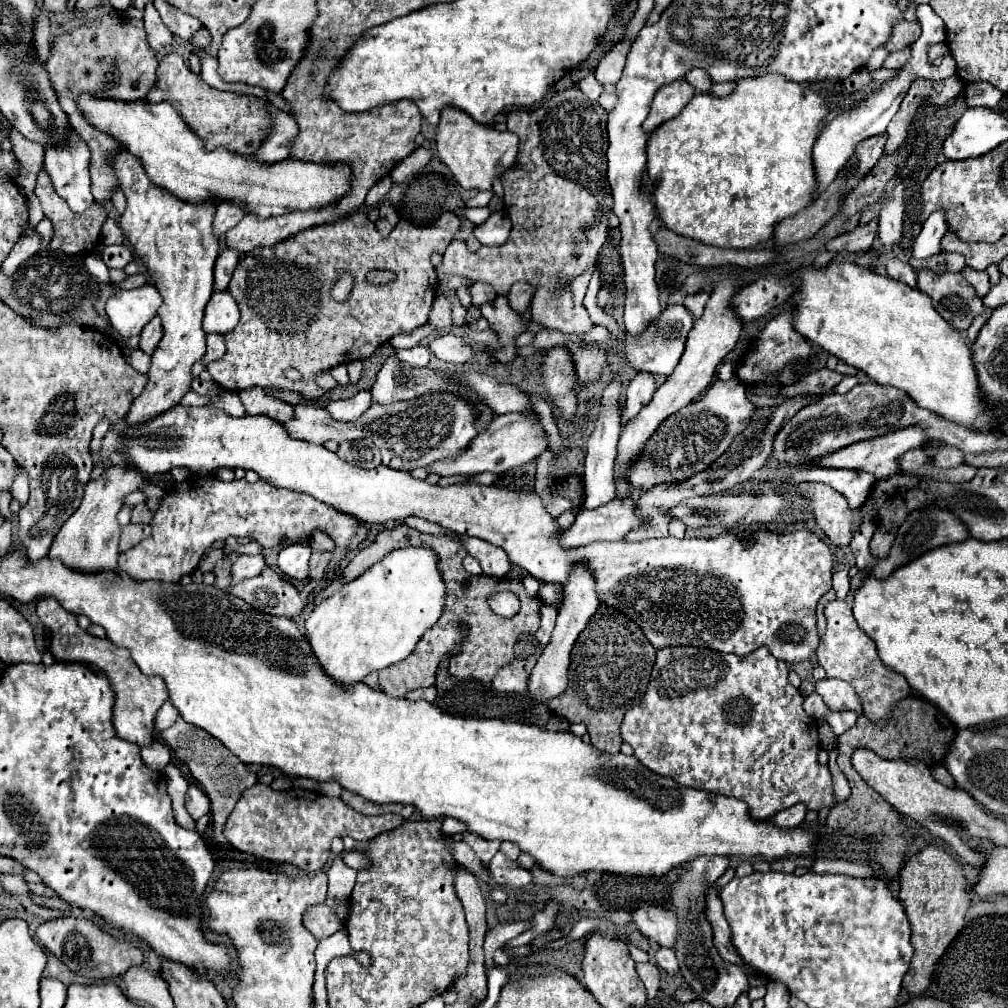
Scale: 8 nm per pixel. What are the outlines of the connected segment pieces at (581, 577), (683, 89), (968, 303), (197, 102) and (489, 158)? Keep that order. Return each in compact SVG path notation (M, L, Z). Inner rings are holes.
M574 563L570 569L570 575L568 575L568 581L562 585L562 601L558 607L558 619L556 619L556 627L552 631L552 639L544 647L542 655L538 657L538 663L534 665L534 669L530 673L530 699L532 701L544 703L550 697L560 695L566 689L572 643L576 641L580 631L586 627L590 617L596 613L598 605L600 605L600 601L598 601L598 593L596 593L594 573L590 571L590 567L586 567L586 563Z
M684 79L660 87L652 99L650 113L642 125L644 131L650 135L658 125L676 117L684 109L684 105L692 99L692 95L694 95L694 87L688 85Z
M922 269L918 271L918 289L928 293L932 299L934 309L948 321L954 325L954 329L958 331L966 331L972 323L972 319L976 315L980 315L984 311L982 299L976 295L976 291L968 285L968 281L962 279L960 273L934 273L930 269Z
M168 53L158 67L158 79L154 83L154 87L148 91L144 103L170 103L180 117L184 119L184 123L188 123L188 127L192 131L196 131L196 135L204 141L204 147L208 151L214 151L216 147L226 147L232 149L240 155L252 155L268 127L268 107L266 107L266 99L258 99L252 95L240 95L240 93L232 93L232 91L218 91L214 87L208 87L200 77L196 77L184 63L184 59L178 53Z
M444 107L440 115L440 123L436 125L434 135L436 155L442 163L448 165L454 179L464 189L490 189L492 179L500 177L508 167L516 161L518 139L510 131L496 131L492 127L476 123L468 113L458 107Z

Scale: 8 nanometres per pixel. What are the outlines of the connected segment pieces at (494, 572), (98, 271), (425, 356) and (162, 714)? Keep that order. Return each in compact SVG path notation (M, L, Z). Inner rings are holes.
M460 535L458 541L462 541L466 545L466 551L480 561L484 575L502 579L510 571L510 561L508 561L508 555L504 549L490 545L486 541L474 539L474 537L466 537L466 535Z
M87 255L84 259L88 272L101 282L111 283L109 269L102 259L96 255Z
M422 345L410 349L396 349L396 357L402 363L408 363L410 367L426 367L430 363L430 351Z
M166 701L160 709L158 709L158 713L156 713L156 719L154 719L154 729L160 733L160 731L164 731L166 727L170 727L174 721L176 721L176 717L178 717L178 711L176 711L176 707L170 703L170 701Z

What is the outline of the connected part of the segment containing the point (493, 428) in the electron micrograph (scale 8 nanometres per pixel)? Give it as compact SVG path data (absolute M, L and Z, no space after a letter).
M522 413L496 415L496 419L492 419L486 425L486 429L480 431L460 455L434 461L428 469L428 473L438 475L438 477L476 475L476 473L484 473L484 471L502 475L506 471L510 471L512 467L520 467L520 465L536 459L546 447L548 447L546 433L544 433L542 425L534 425L534 417L526 417Z

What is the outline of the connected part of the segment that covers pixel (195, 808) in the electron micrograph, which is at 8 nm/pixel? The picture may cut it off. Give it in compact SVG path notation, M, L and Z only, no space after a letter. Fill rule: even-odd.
M188 787L188 795L186 795L186 809L190 813L192 819L200 819L202 815L208 813L206 809L206 795L202 789L198 787Z

